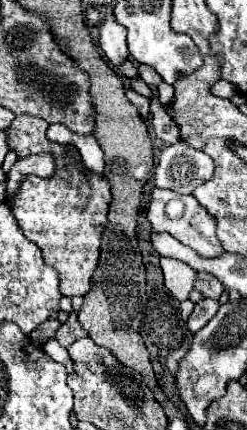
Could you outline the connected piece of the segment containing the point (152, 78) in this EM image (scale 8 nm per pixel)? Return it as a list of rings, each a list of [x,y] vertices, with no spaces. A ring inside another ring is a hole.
[[[139,64],[137,70],[139,70],[139,76],[141,76],[141,78],[147,82],[147,86],[151,86],[151,88],[155,88],[159,82],[163,82],[161,76],[159,76],[153,68],[149,68],[149,66],[145,66],[145,64]]]

